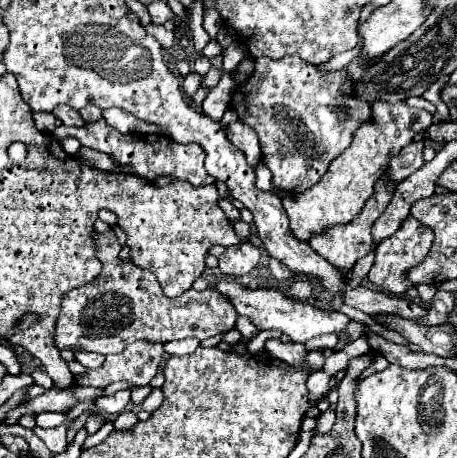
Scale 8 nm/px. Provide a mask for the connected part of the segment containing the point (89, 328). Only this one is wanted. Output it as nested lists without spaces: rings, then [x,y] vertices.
[[[113,231],[93,233],[93,241],[97,241],[95,255],[99,257],[103,269],[95,281],[73,289],[63,297],[61,313],[53,333],[53,343],[57,349],[109,355],[121,353],[125,345],[139,339],[167,343],[185,337],[197,337],[203,341],[207,337],[235,329],[239,315],[235,313],[235,307],[215,289],[187,289],[179,297],[169,299],[163,295],[161,285],[151,271],[139,269],[137,265],[119,259],[121,245]]]

